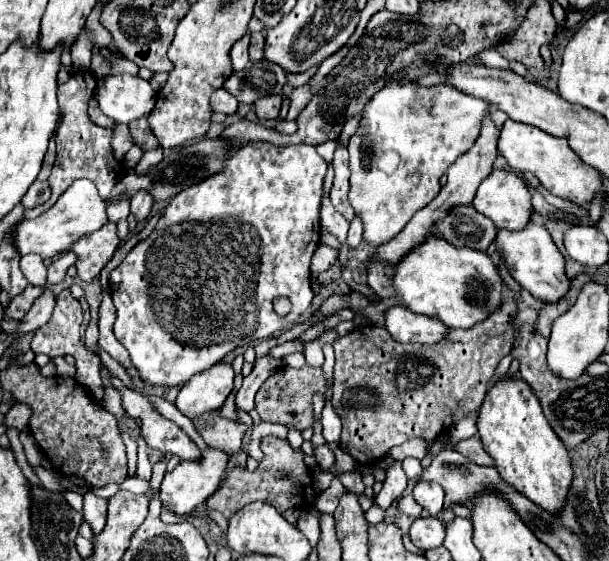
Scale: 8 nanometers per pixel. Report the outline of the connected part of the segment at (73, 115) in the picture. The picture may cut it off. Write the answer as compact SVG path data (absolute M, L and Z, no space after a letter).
M74 71L72 77L64 85L58 87L58 103L62 109L62 121L56 131L56 163L48 177L52 195L40 207L26 211L24 219L34 219L40 213L44 213L46 209L50 209L54 205L54 201L80 177L94 181L100 195L104 199L108 199L112 193L112 187L116 185L116 179L120 177L120 171L124 171L124 163L116 161L112 155L112 145L110 145L112 129L102 129L102 127L94 125L86 113L88 103L94 95L94 87L96 87L96 77L90 71Z

